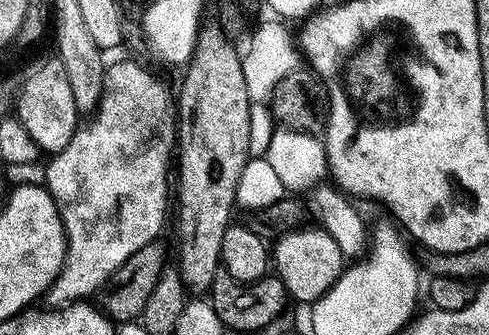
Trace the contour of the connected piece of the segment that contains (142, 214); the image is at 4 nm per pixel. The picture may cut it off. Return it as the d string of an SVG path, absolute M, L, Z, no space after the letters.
M131 61L116 63L107 68L105 73L104 95L101 97L100 106L91 116L92 123L85 122L77 130L76 136L66 145L66 149L58 155L51 156L52 164L48 167L48 181L46 188L56 202L60 216L64 222L64 231L68 234L68 256L64 262L62 273L56 278L56 284L49 289L46 302L52 309L70 307L74 303L91 300L92 294L100 293L108 286L112 278L118 273L126 261L133 257L140 249L146 248L151 243L157 242L164 231L164 222L168 219L168 174L174 171L174 150L178 145L178 119L174 114L174 91L167 87L158 76L147 66Z

